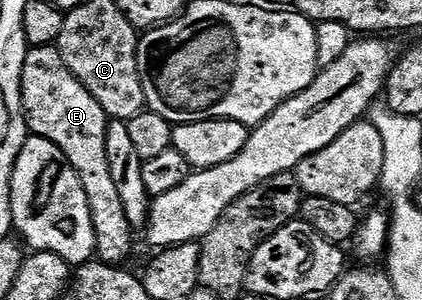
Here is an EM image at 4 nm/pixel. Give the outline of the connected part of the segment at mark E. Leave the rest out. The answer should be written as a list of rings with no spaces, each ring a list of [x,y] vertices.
[[[57,46],[49,47],[30,47],[26,52],[26,60],[24,61],[24,69],[22,70],[22,114],[26,116],[26,125],[30,135],[39,135],[48,141],[52,141],[52,145],[56,145],[56,149],[60,149],[60,153],[64,153],[67,163],[72,165],[72,169],[76,169],[76,173],[80,177],[80,185],[84,185],[84,193],[88,197],[88,209],[92,213],[92,229],[96,233],[96,255],[103,263],[111,265],[125,264],[125,259],[130,255],[130,246],[134,243],[135,228],[131,227],[128,217],[124,213],[124,204],[120,202],[120,193],[116,190],[116,185],[112,181],[112,169],[108,165],[108,149],[106,148],[106,124],[108,116],[104,113],[104,109],[100,109],[100,105],[96,102],[96,97],[92,97],[92,93],[88,93],[88,89],[84,89],[84,85],[80,85],[80,81],[76,81],[76,77],[68,69],[68,65],[64,65],[64,61],[60,57]]]

